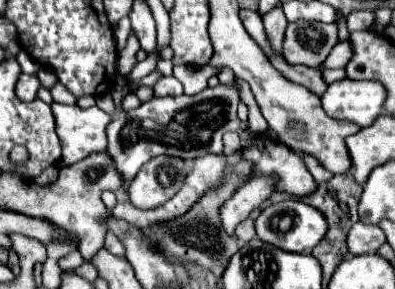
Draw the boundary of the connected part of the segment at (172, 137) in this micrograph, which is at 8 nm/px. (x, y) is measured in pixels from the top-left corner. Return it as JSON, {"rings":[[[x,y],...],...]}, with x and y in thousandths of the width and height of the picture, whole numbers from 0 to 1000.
{"rings":[[[585,277],[580,291],[554,291],[544,304],[524,298],[494,332],[387,332],[352,374],[291,401],[271,436],[271,519],[291,554],[301,602],[311,609],[311,644],[322,651],[332,616],[367,561],[408,533],[453,540],[463,554],[504,547],[519,533],[559,533],[570,457],[615,464],[625,450],[625,422],[610,422],[600,401],[600,360],[605,298],[595,298],[595,277]]]}

